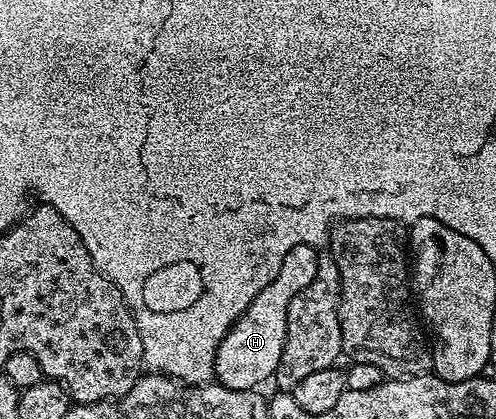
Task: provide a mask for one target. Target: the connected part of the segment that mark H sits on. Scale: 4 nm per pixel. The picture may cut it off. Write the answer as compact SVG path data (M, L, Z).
M296 244L284 256L280 272L248 304L248 308L230 325L230 330L220 340L218 351L214 354L214 378L230 390L252 390L261 387L261 382L269 383L280 364L280 356L286 343L286 325L288 324L288 304L292 296L304 292L312 280L316 280L319 251L308 244Z

